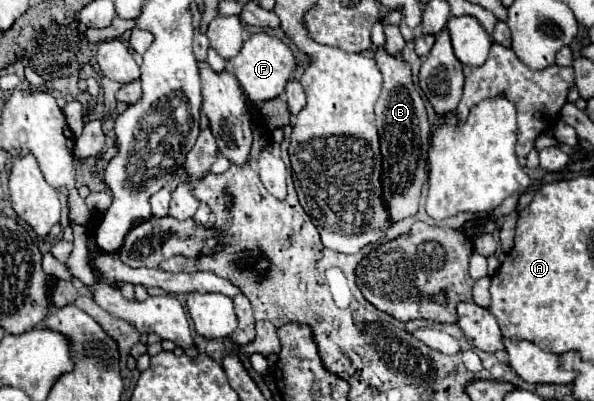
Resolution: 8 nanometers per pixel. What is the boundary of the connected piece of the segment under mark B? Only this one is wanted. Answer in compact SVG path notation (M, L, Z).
M384 48L374 50L374 60L384 76L382 94L376 102L376 126L384 158L384 202L388 202L388 210L392 210L392 220L398 222L418 212L420 190L428 178L426 156L430 148L430 124L424 100L414 86L410 64L400 56L388 54Z

